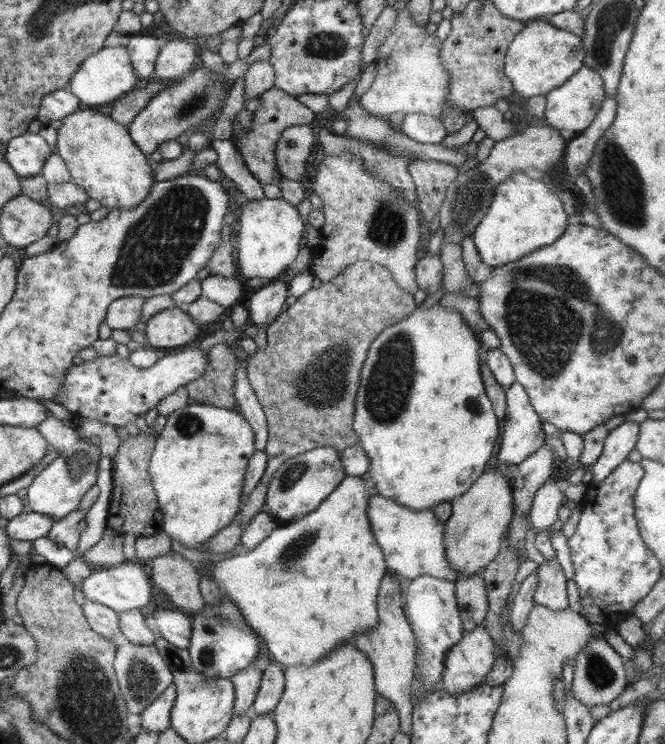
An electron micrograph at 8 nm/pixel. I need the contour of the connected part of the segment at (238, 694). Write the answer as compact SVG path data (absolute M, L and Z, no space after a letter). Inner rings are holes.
M256 667L242 669L230 678L234 683L235 701L233 714L244 714L251 710L252 703L260 689L263 672Z

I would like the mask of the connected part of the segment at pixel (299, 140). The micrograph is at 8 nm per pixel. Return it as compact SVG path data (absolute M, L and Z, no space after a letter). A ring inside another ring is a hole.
M295 125L280 135L274 152L278 170L284 178L305 181L306 158L312 152L316 130L308 125Z

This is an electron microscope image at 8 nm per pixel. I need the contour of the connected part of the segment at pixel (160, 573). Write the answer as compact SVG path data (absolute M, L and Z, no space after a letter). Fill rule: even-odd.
M170 548L166 555L150 559L145 565L153 586L170 596L178 611L192 616L204 609L205 599L200 592L196 563Z

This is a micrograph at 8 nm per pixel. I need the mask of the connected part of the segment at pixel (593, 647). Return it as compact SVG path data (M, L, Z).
M592 637L574 658L576 665L573 669L572 693L574 693L574 698L584 706L590 709L599 704L610 704L625 691L628 669L622 663L620 654L605 639Z

